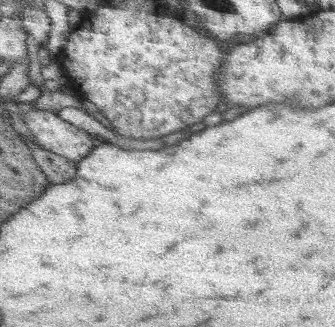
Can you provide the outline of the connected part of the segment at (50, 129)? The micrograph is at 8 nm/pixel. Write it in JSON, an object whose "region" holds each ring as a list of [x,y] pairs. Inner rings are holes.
{"region":[[[30,111],[21,116],[32,133],[29,138],[54,153],[64,154],[80,162],[95,148],[84,129],[62,120],[59,114],[52,111]]]}

